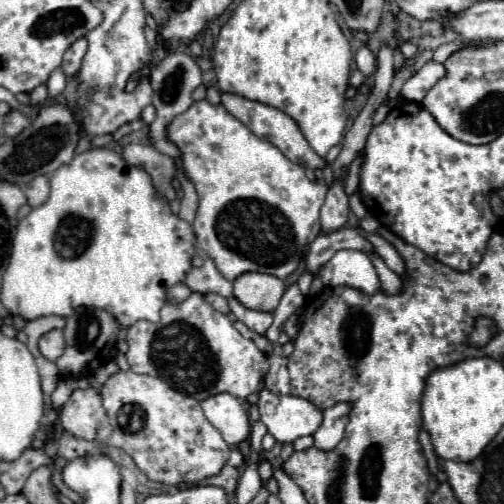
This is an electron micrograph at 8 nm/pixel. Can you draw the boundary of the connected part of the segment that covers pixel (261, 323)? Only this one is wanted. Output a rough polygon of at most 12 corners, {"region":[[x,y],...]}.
{"region":[[229,299],[231,313],[251,331],[263,335],[273,323],[271,313],[253,311]]}

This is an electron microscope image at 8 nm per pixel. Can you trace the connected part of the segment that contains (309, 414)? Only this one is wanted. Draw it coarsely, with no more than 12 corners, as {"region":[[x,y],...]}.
{"region":[[261,389],[261,421],[279,443],[313,435],[321,409]]}

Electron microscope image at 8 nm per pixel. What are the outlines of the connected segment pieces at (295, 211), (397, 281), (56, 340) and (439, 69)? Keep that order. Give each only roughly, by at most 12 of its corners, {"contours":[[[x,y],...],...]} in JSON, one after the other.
{"contours":[[[223,105],[167,127],[229,281],[285,281],[319,235],[309,181]],[[371,253],[383,291],[387,295],[401,293],[401,277]],[[63,329],[39,339],[39,351],[49,361],[65,351]],[[429,61],[405,81],[401,95],[419,103],[445,75],[441,63]]]}

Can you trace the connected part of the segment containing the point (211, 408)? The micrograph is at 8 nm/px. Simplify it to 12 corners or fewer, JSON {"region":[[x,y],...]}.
{"region":[[229,393],[201,401],[209,423],[229,445],[249,439],[243,403]]}

